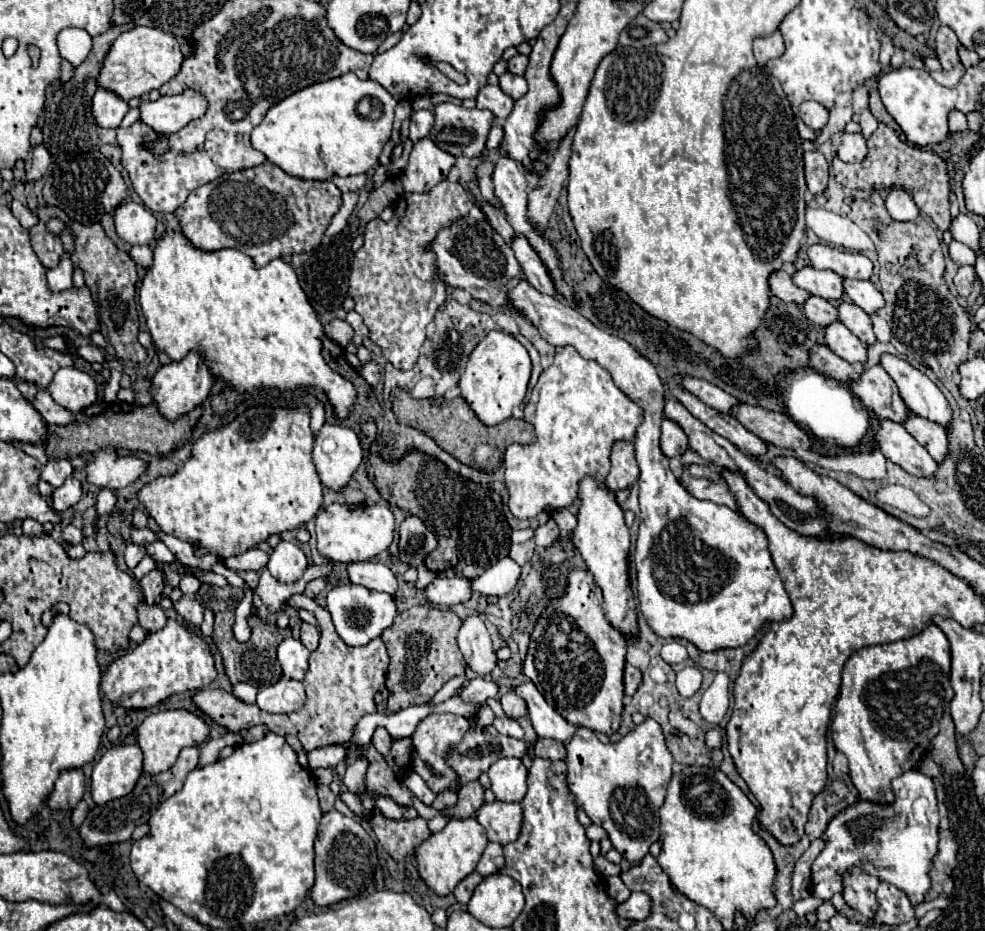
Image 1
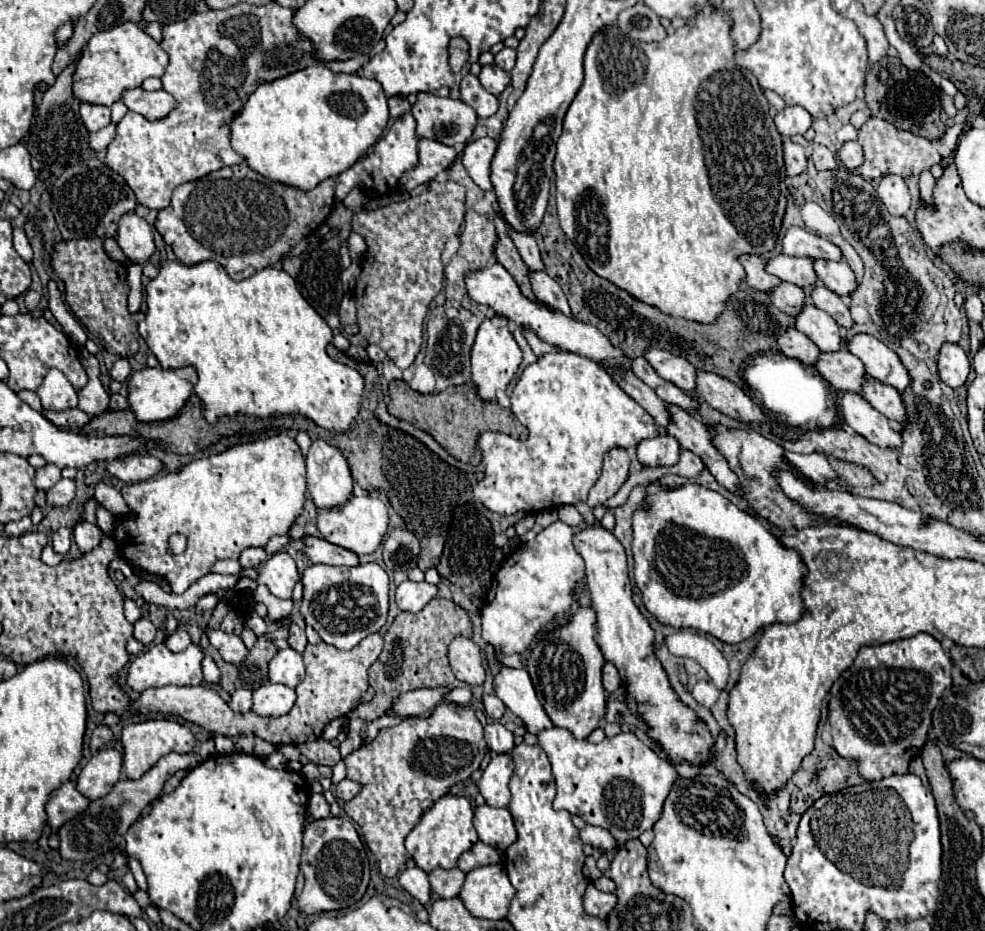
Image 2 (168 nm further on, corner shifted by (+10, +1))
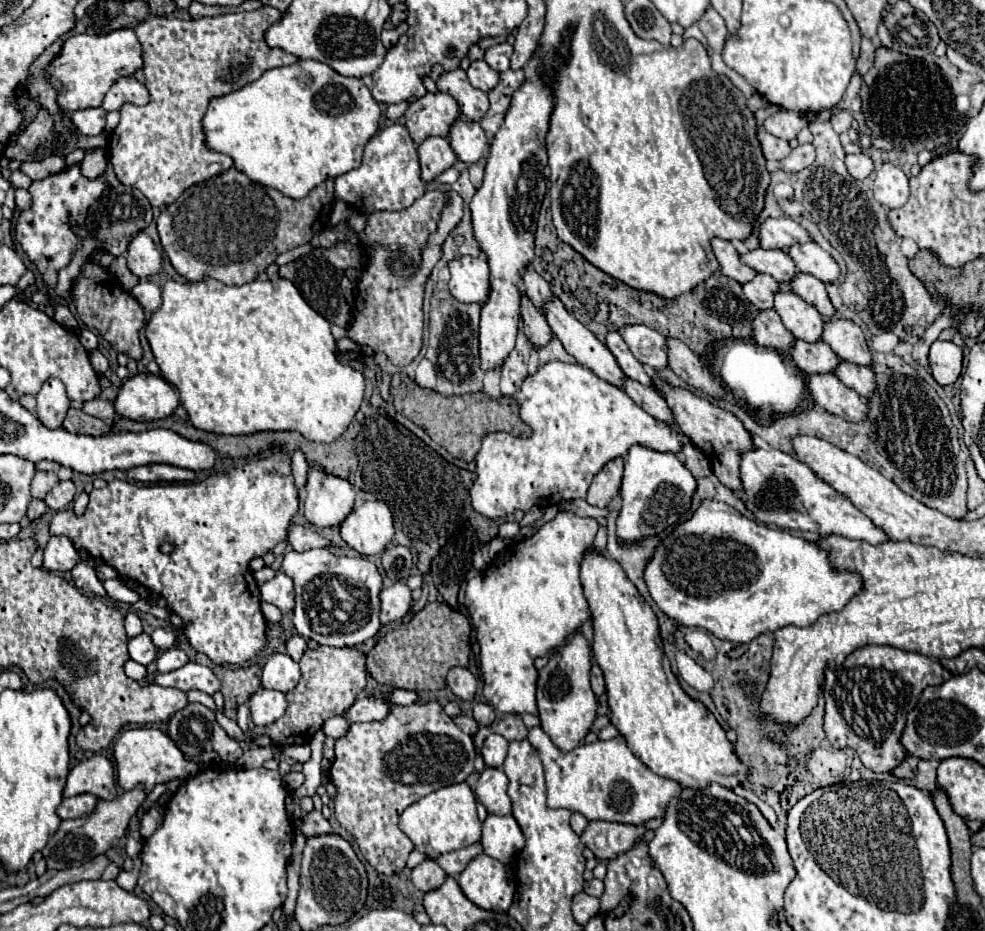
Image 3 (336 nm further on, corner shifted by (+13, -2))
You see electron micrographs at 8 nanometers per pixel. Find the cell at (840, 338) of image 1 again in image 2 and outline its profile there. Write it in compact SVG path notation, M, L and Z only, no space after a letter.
M804 305L802 313L796 317L796 329L808 335L824 353L842 349L838 323L826 311L820 311L814 305Z

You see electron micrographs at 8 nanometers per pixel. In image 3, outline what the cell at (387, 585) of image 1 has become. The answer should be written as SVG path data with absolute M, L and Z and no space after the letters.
M289 524L287 542L297 552L305 552L305 550L311 550L311 548L327 548L329 546L329 542L323 536L319 536L315 530L299 526L299 524Z

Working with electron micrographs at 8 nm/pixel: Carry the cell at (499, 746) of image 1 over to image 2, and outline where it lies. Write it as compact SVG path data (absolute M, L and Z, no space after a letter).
M442 703L432 717L408 717L396 727L380 729L368 747L344 757L348 779L362 783L362 791L344 805L344 811L360 825L384 877L396 877L404 869L410 859L404 847L406 835L452 785L468 779L480 767L486 753L490 749L474 711L456 703Z

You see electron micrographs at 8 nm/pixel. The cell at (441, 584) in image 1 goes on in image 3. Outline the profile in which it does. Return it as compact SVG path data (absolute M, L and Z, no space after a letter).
M395 582L389 588L383 588L379 594L381 600L381 624L391 624L401 620L411 604L411 590L403 582Z

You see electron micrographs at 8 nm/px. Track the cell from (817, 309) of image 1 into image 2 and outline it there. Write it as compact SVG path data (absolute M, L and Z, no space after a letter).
M780 283L778 289L770 293L770 299L774 301L776 309L792 317L796 317L806 305L806 293L798 285L790 285L790 283Z

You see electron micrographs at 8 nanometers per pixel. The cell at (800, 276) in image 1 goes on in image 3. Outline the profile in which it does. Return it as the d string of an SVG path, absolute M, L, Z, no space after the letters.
M755 248L747 254L739 254L741 262L753 268L755 272L763 272L773 276L777 282L789 282L791 276L795 274L795 264L791 256L783 250L765 250L765 248Z

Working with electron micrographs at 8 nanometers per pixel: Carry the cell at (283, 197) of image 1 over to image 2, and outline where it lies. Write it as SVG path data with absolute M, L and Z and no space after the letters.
M240 163L212 171L210 175L198 181L180 185L174 191L170 205L158 213L154 225L162 235L164 243L172 247L174 255L182 263L194 265L198 261L214 259L230 273L230 277L240 281L264 267L278 263L284 255L292 251L292 247L296 247L306 235L310 235L318 225L322 225L334 207L334 187L334 181L326 179L310 191L302 191L284 183L270 181L250 169L246 163Z

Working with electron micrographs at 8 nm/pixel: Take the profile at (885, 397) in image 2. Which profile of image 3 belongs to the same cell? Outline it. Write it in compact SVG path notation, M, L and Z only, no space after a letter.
M841 360L839 366L833 370L833 374L849 388L853 388L859 396L867 398L875 392L875 374L869 366L857 366L851 362Z

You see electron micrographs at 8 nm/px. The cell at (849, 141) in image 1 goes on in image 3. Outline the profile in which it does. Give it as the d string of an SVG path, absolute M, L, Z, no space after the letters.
M863 152L861 154L847 154L845 166L847 166L849 174L857 180L865 180L873 172L873 160Z

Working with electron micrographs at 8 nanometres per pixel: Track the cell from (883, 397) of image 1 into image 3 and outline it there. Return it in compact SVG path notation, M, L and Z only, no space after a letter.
M795 338L787 356L797 364L801 372L833 372L835 364L839 364L839 356L827 348L827 344L819 342L805 342Z

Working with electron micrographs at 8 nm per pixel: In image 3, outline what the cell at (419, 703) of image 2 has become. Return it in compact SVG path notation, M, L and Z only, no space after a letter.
M357 698L351 708L341 714L347 722L367 722L367 720L383 720L387 716L387 704L375 704L371 698Z

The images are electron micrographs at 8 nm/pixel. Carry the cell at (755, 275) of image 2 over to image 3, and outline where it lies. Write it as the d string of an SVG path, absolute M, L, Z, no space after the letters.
M713 238L711 240L711 248L713 248L713 254L719 262L719 268L725 276L737 280L739 284L745 284L747 280L751 280L751 276L755 276L757 272L751 270L749 266L745 266L741 260L739 260L739 254L737 250L733 248L733 244L729 240L721 240L721 238Z

